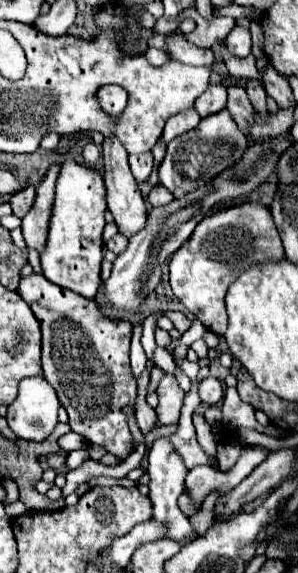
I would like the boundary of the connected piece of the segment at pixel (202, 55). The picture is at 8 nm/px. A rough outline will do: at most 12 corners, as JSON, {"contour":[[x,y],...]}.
{"contour":[[181,31],[169,33],[169,55],[185,65],[213,65],[211,49],[189,43]]}

